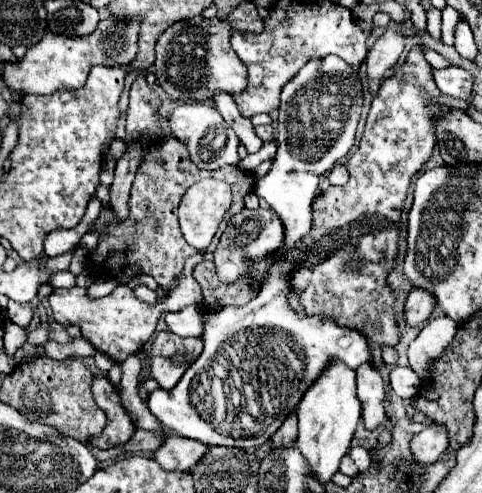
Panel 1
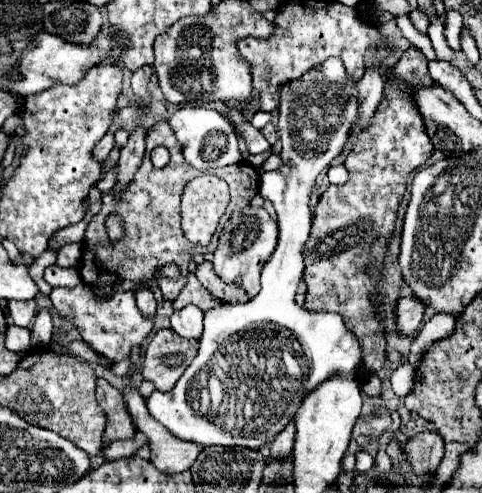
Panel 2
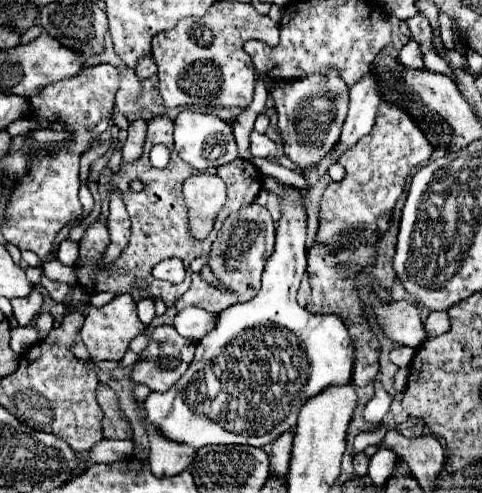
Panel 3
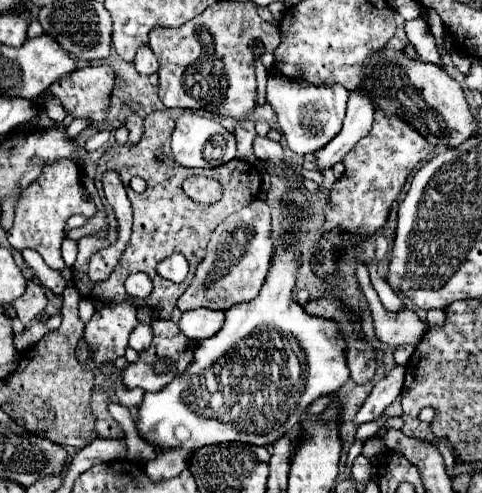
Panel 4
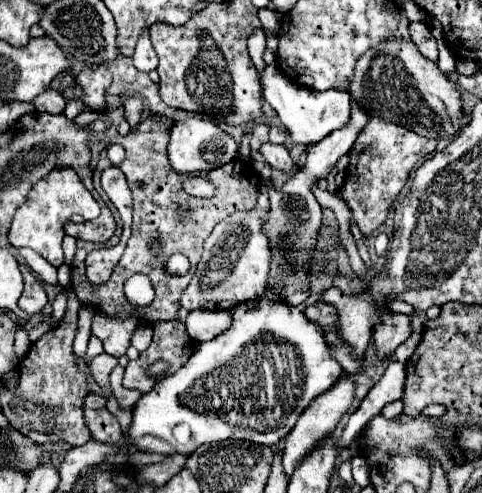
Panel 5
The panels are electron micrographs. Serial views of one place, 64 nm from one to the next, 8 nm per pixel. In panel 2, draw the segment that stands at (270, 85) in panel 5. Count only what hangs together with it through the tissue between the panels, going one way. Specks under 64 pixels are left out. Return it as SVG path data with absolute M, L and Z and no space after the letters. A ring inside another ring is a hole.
M342 62L340 68L336 68L336 84L330 84L322 74L318 80L318 74L320 72L310 72L310 76L304 76L304 82L300 80L298 94L306 90L304 98L298 98L298 94L292 94L290 98L280 98L278 134L282 142L282 152L280 152L282 166L274 172L262 174L258 188L258 194L264 200L272 202L280 226L278 246L262 270L262 290L250 302L222 304L220 308L212 308L204 312L204 334L200 338L198 356L192 360L184 376L170 392L154 390L146 400L150 414L156 420L160 420L180 440L192 440L202 446L220 444L220 446L246 446L258 450L268 440L274 440L280 428L284 428L288 422L294 420L294 414L302 404L304 396L312 392L320 382L324 382L326 378L338 372L352 372L360 368L362 362L360 342L344 326L342 318L336 316L334 312L308 312L294 302L294 292L304 272L302 246L310 236L310 224L312 224L312 212L308 206L312 188L316 184L318 174L324 168L328 168L338 154L342 154L358 112L356 82L348 80ZM200 396L210 396L210 410L204 408Z

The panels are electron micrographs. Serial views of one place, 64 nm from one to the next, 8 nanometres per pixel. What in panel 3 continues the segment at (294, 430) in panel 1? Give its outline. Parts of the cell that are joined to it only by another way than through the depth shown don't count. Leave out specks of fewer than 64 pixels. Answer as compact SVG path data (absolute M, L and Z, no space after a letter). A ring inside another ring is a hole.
M292 430L284 432L282 436L278 436L272 442L272 454L270 454L270 468L278 474L278 476L286 476L288 472L288 462L290 462L290 452L292 452Z

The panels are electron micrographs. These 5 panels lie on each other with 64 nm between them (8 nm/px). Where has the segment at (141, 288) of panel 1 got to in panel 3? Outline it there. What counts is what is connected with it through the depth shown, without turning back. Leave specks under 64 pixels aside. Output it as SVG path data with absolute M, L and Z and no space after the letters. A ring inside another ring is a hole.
M150 298L138 300L138 316L140 316L140 320L144 320L144 324L150 324L152 318L156 316L154 314L154 300L150 300Z

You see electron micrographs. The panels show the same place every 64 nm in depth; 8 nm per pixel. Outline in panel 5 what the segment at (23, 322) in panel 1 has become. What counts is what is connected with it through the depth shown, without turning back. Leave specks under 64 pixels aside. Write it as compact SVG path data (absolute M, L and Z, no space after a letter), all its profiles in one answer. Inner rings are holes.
M22 266L20 268L22 276L24 276L24 292L18 300L18 306L20 310L24 310L28 316L34 316L38 312L42 312L42 308L46 306L48 298L46 298L46 292L44 292L44 284L28 270L28 266Z

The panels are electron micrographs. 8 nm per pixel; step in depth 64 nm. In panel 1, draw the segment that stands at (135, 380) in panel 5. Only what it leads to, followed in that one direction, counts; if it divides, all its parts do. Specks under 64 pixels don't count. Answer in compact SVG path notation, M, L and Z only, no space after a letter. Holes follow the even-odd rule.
M160 332L150 350L150 374L160 388L172 390L182 374L196 362L204 348L202 338L180 338L172 332Z

